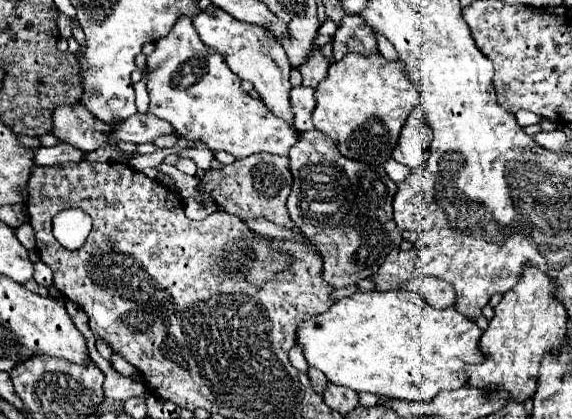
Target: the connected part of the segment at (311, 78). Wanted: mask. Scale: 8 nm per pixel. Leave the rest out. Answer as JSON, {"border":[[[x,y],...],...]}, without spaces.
{"border":[[[316,49],[316,53],[308,59],[308,63],[300,67],[302,85],[316,89],[316,85],[326,77],[326,71],[328,71],[328,61],[322,57],[320,49]]]}

